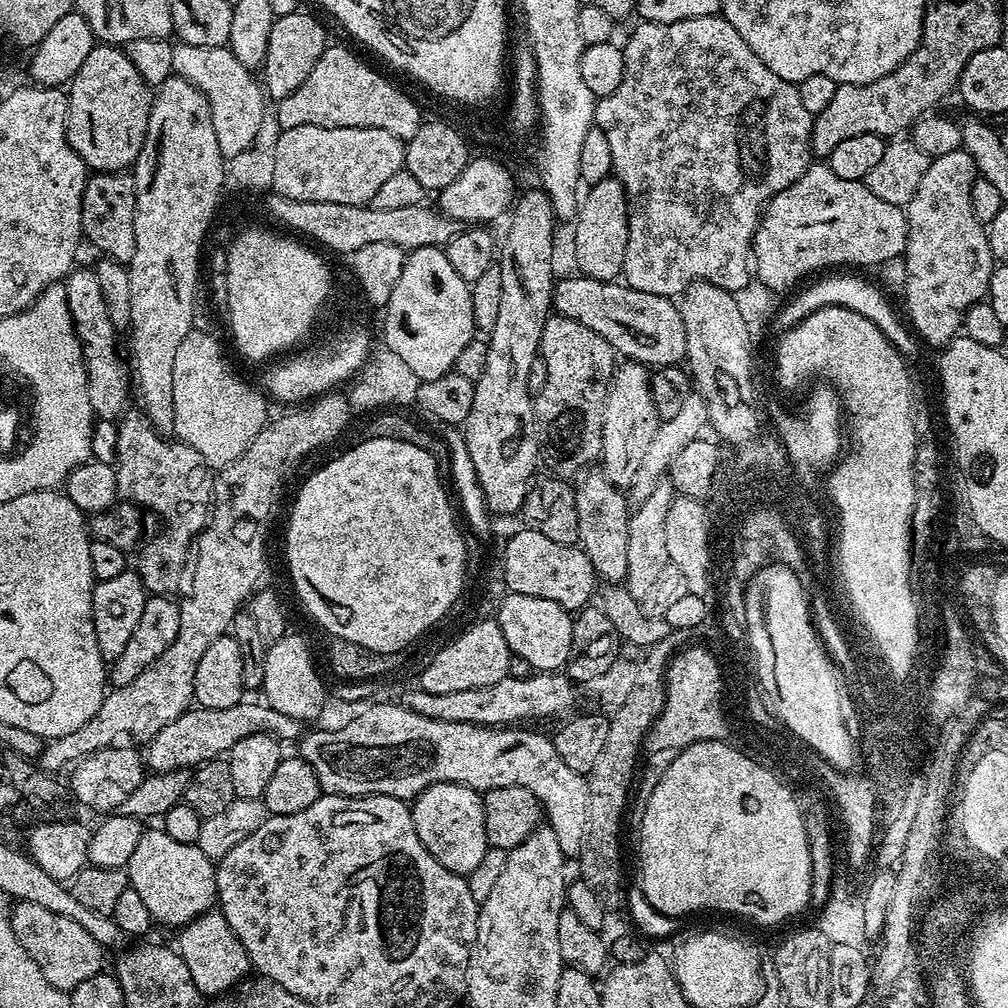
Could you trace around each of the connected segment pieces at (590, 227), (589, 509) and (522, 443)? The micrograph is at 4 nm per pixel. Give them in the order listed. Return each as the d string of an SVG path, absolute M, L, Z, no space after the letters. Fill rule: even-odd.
M615 175L602 178L583 193L576 227L576 264L592 280L615 281L623 273L628 241L628 195Z
M599 471L591 472L579 481L581 484L575 485L580 535L578 544L590 558L597 577L608 580L606 582L620 582L628 575L628 497Z
M536 188L530 189L529 192L521 191L511 209L511 216L512 225L508 228L508 256L501 255L498 260L502 270L502 298L499 301L498 319L487 337L486 370L474 382L474 406L470 406L470 414L462 425L466 450L470 454L470 462L474 462L484 501L488 504L489 512L497 517L508 516L511 512L519 513L523 509L528 486L537 471L535 468L536 460L538 464L540 456L540 440L536 437L534 393L528 389L530 366L534 366L538 359L544 324L553 311L552 231L555 230L557 221L552 211L551 195L544 190L539 192Z

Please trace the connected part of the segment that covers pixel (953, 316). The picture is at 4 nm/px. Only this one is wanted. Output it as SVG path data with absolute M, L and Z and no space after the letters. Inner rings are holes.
M963 147L954 150L954 154L942 154L929 159L928 169L918 190L914 190L914 198L906 205L908 217L908 241L904 247L902 263L908 271L908 281L904 284L904 304L908 307L907 319L911 331L925 344L940 344L947 346L956 339L964 327L964 315L975 304L981 303L987 297L993 265L984 264L986 252L980 248L952 248L952 219L961 216L964 220L973 219L970 206L970 190L978 179L974 166L974 158L964 151Z

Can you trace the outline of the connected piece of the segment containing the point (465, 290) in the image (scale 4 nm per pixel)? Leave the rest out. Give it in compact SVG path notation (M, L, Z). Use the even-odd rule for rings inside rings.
M443 247L414 248L405 255L402 275L398 277L394 294L390 294L390 302L384 305L382 315L382 341L414 370L422 382L442 378L447 372L453 371L458 362L458 354L466 350L478 332L471 309L471 287L454 271L454 266L450 266L450 258Z

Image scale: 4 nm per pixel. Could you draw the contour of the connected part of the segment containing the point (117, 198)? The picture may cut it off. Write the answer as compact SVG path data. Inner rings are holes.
M97 172L89 175L82 194L82 236L109 260L134 258L134 206L136 187L128 172Z

